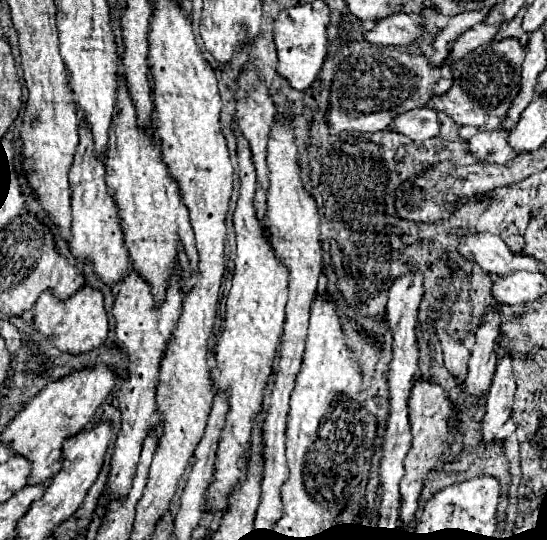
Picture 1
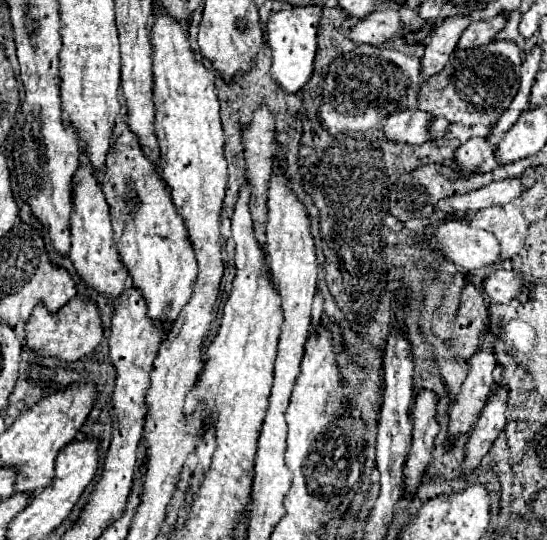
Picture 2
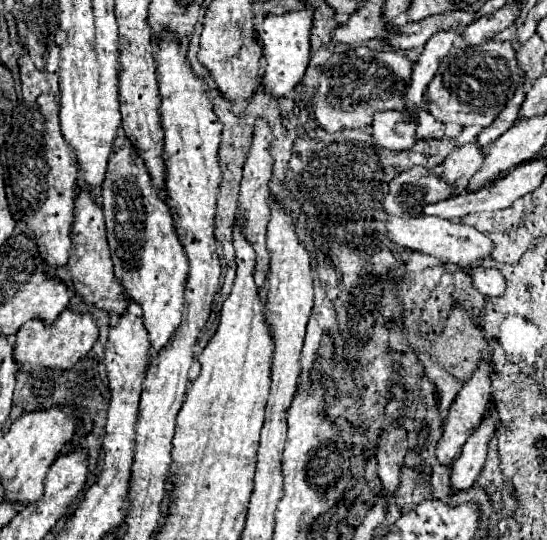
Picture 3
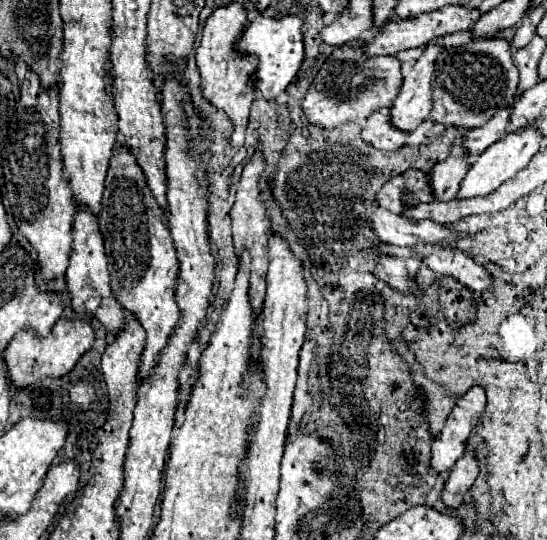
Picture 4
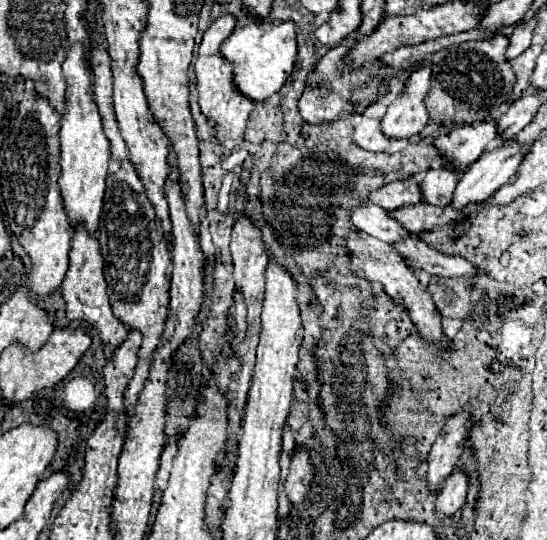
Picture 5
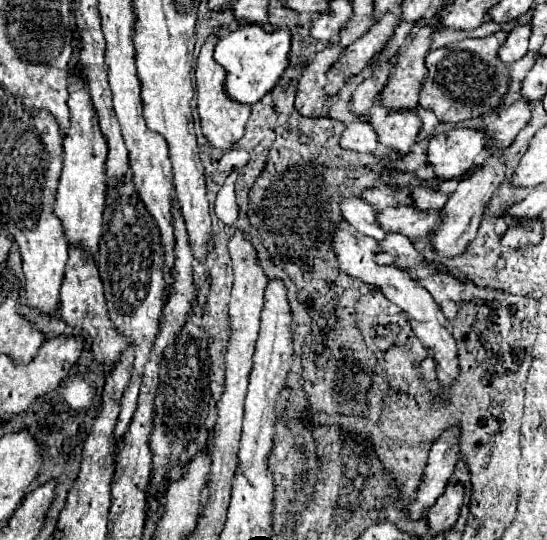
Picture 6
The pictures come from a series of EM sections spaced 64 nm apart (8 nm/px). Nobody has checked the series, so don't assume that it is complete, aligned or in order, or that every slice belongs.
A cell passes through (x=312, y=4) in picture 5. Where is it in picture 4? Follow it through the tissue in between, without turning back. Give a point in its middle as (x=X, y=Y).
(x=334, y=0)

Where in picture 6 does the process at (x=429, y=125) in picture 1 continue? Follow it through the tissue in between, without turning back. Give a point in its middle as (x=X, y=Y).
(x=361, y=138)

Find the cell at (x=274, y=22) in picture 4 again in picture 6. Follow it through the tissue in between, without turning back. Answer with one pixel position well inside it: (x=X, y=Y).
(x=255, y=58)

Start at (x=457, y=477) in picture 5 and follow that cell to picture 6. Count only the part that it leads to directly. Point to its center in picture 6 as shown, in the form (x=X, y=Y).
(x=441, y=517)

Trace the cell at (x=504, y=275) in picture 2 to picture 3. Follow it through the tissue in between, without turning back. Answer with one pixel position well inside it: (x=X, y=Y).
(x=490, y=282)

